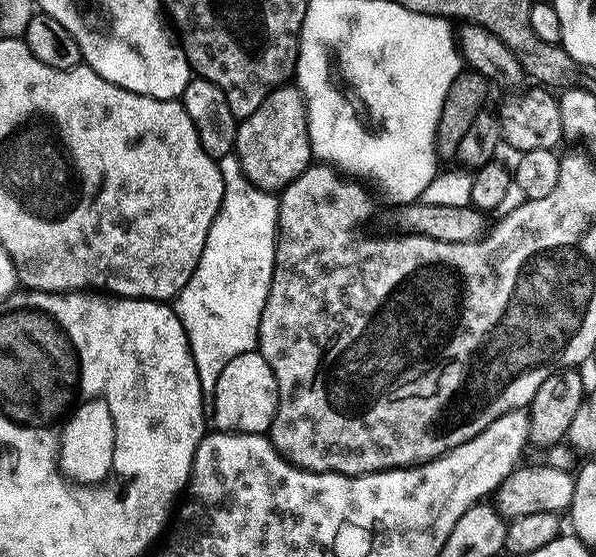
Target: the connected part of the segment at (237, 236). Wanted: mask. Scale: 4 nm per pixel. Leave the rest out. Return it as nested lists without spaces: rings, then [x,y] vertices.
[[[235,154],[218,160],[225,182],[225,193],[222,197],[220,211],[209,227],[204,252],[185,287],[174,300],[176,316],[182,321],[182,329],[188,338],[190,353],[198,369],[198,381],[205,400],[216,398],[218,377],[222,369],[247,351],[255,351],[260,337],[262,309],[266,305],[268,290],[272,284],[272,270],[276,256],[276,232],[280,226],[280,205],[275,194],[258,189],[251,181],[245,179],[242,165]]]

